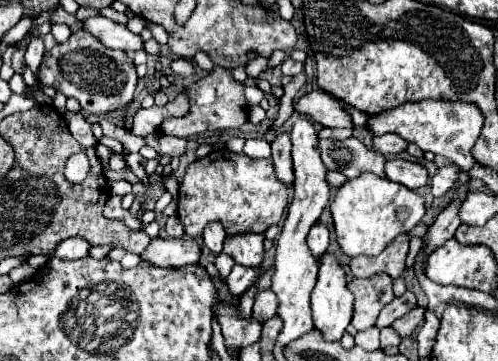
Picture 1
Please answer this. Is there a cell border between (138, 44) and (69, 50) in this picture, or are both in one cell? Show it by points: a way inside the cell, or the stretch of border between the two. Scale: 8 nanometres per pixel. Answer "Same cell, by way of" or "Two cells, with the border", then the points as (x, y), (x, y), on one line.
Two cells, with the border (83, 28), (86, 31), (88, 31), (88, 33), (94, 35), (96, 39), (99, 39), (104, 45), (106, 45), (106, 47), (126, 52)

